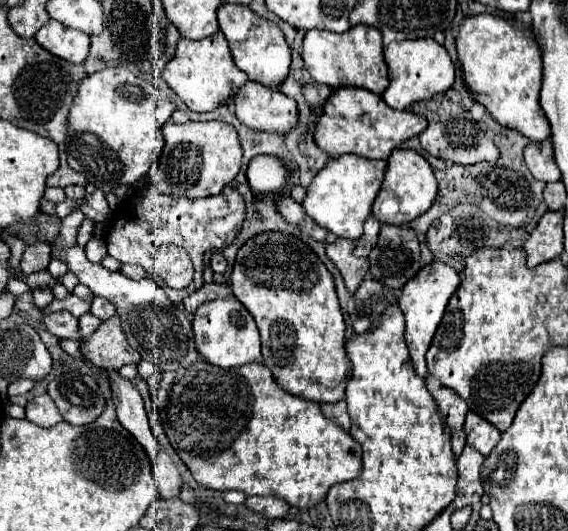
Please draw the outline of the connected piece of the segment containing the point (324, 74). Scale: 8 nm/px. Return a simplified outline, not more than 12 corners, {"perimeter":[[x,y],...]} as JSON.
{"perimeter":[[306,31],[312,79],[382,95],[388,65],[380,31]]}

